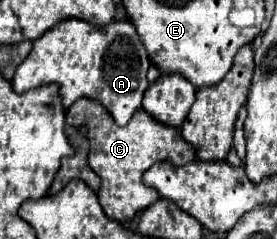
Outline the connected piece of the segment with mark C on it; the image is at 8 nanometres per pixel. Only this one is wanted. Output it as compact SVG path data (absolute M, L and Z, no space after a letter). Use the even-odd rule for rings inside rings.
M78 100L66 112L66 124L76 128L86 128L86 138L90 142L88 166L100 176L102 186L98 192L102 210L110 220L128 222L136 212L148 208L158 200L150 188L142 184L142 174L156 162L170 162L172 166L184 166L194 160L194 148L182 142L180 130L164 126L152 120L144 110L138 110L126 126L114 124L112 116L92 100Z

